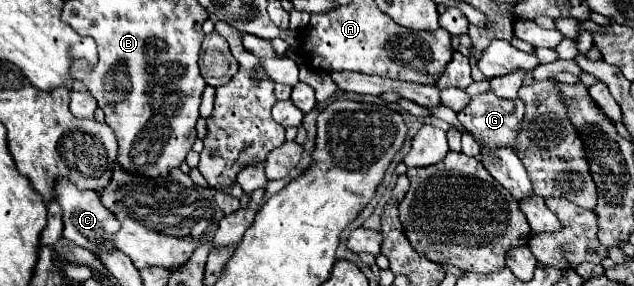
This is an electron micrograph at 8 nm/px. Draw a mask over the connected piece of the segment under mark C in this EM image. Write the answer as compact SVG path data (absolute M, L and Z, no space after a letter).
M58 179L56 201L62 205L62 211L64 211L64 237L66 239L94 251L96 255L104 255L106 251L116 251L112 243L112 235L116 235L116 231L120 229L120 221L116 219L116 215L110 215L110 211L100 203L100 195L96 191L80 191L68 179Z

